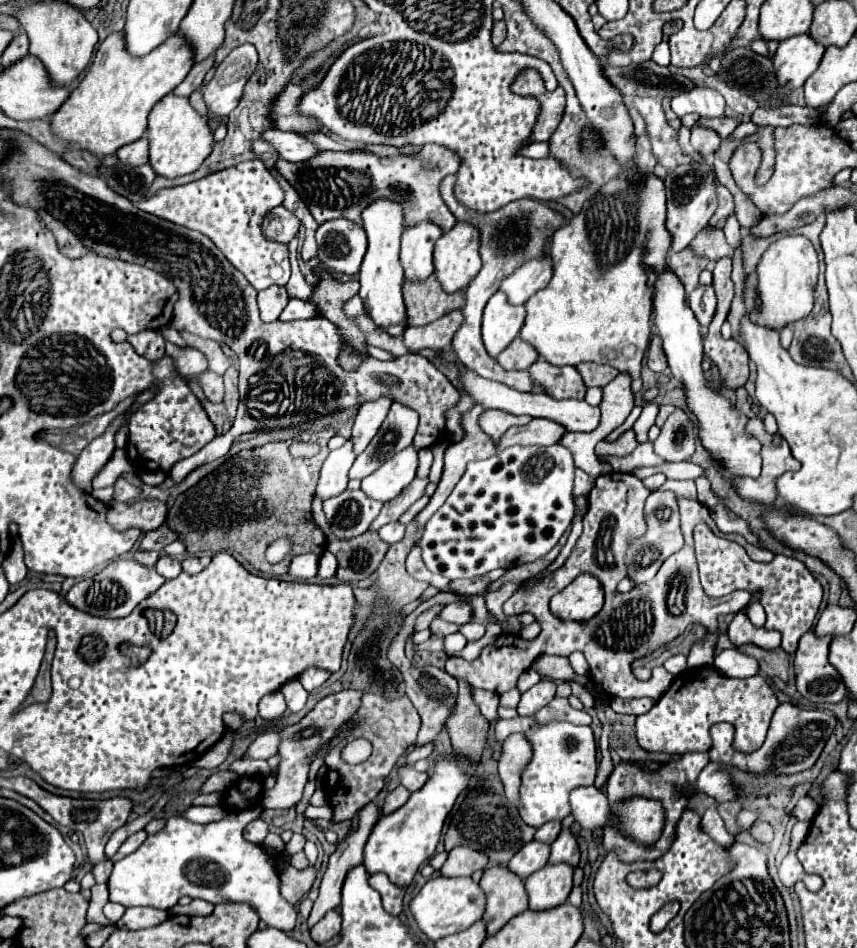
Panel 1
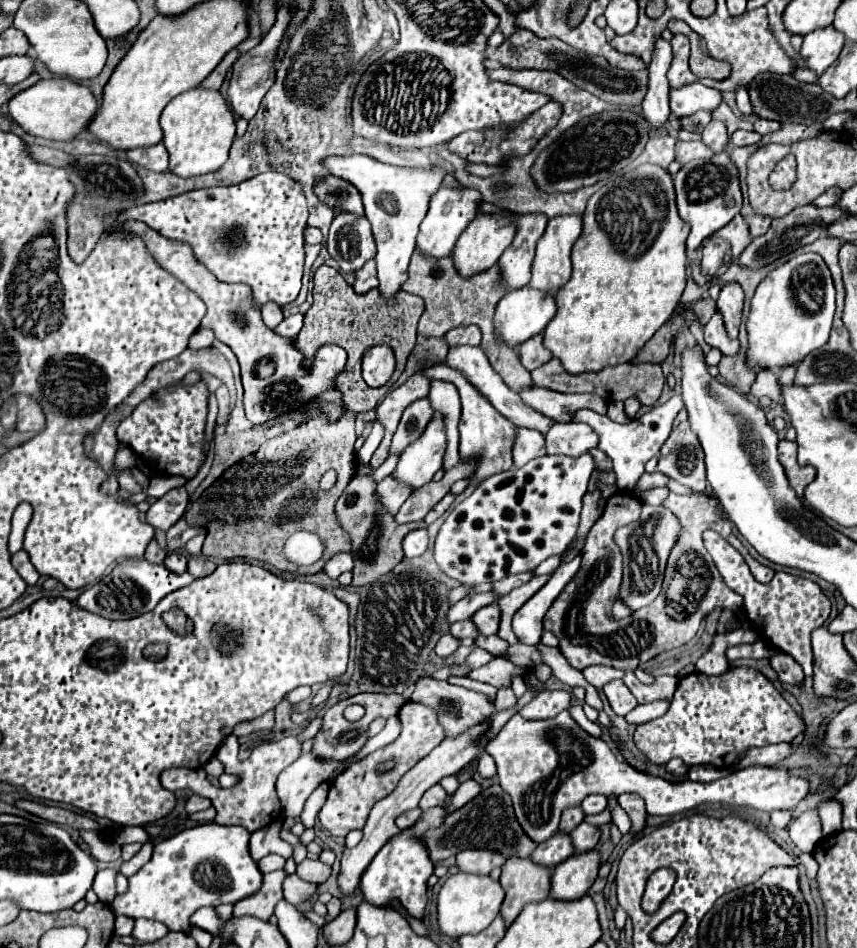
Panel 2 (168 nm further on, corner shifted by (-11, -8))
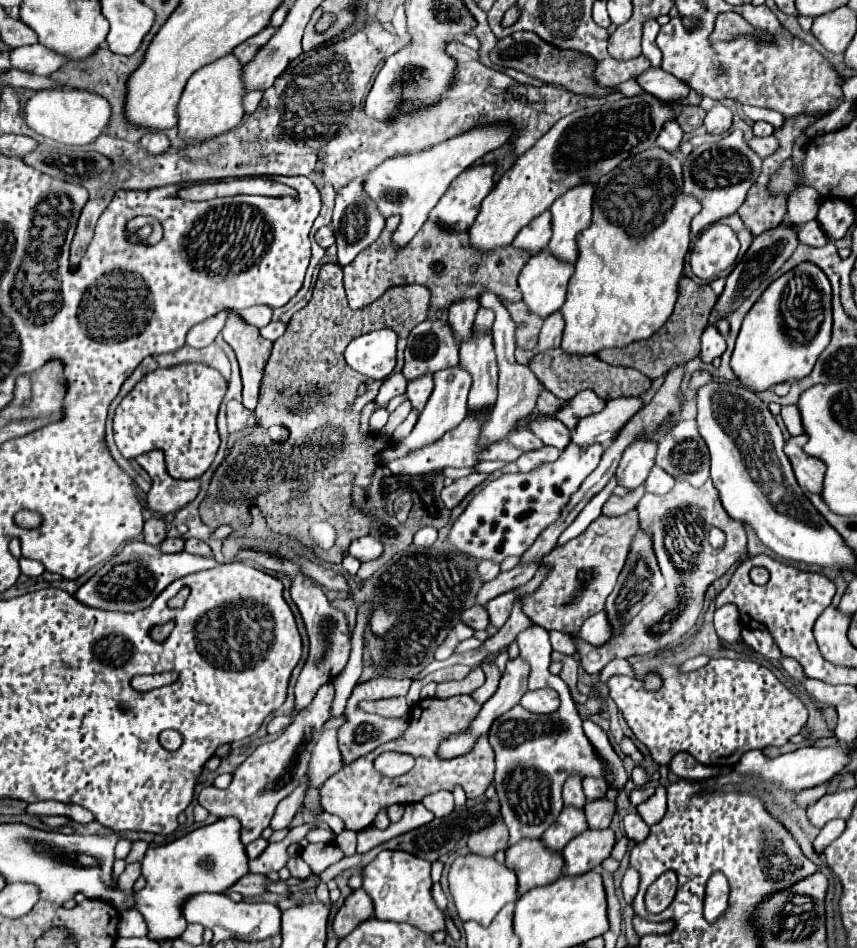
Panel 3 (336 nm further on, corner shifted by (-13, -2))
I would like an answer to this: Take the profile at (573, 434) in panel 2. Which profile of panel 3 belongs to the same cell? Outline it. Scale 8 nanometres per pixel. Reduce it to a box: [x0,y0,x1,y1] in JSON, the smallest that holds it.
[573,397,643,445]

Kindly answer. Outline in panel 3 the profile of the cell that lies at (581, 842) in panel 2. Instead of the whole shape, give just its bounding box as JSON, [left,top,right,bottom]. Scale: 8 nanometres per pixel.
[585,797,615,827]

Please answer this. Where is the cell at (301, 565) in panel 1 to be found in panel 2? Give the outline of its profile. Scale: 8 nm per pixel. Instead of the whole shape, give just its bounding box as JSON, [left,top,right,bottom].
[323,553,353,579]

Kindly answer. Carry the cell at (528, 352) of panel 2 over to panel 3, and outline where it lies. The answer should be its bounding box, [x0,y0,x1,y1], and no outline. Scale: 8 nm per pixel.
[537,311,565,351]

